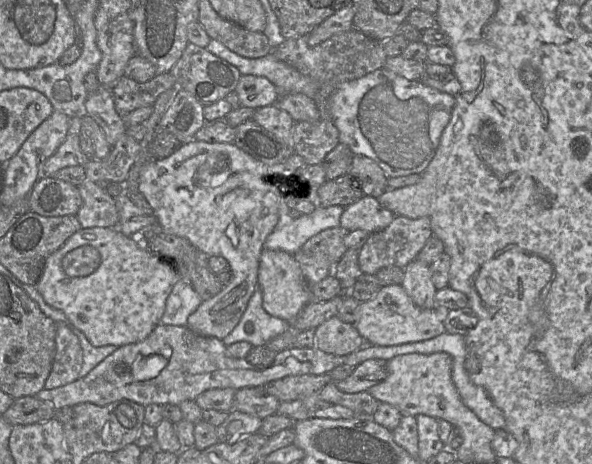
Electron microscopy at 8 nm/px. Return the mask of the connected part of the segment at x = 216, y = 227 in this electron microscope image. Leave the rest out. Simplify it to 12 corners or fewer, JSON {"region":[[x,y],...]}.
{"region":[[234,143],[140,170],[165,232],[229,263],[186,327],[223,340],[258,288],[283,176]]}

